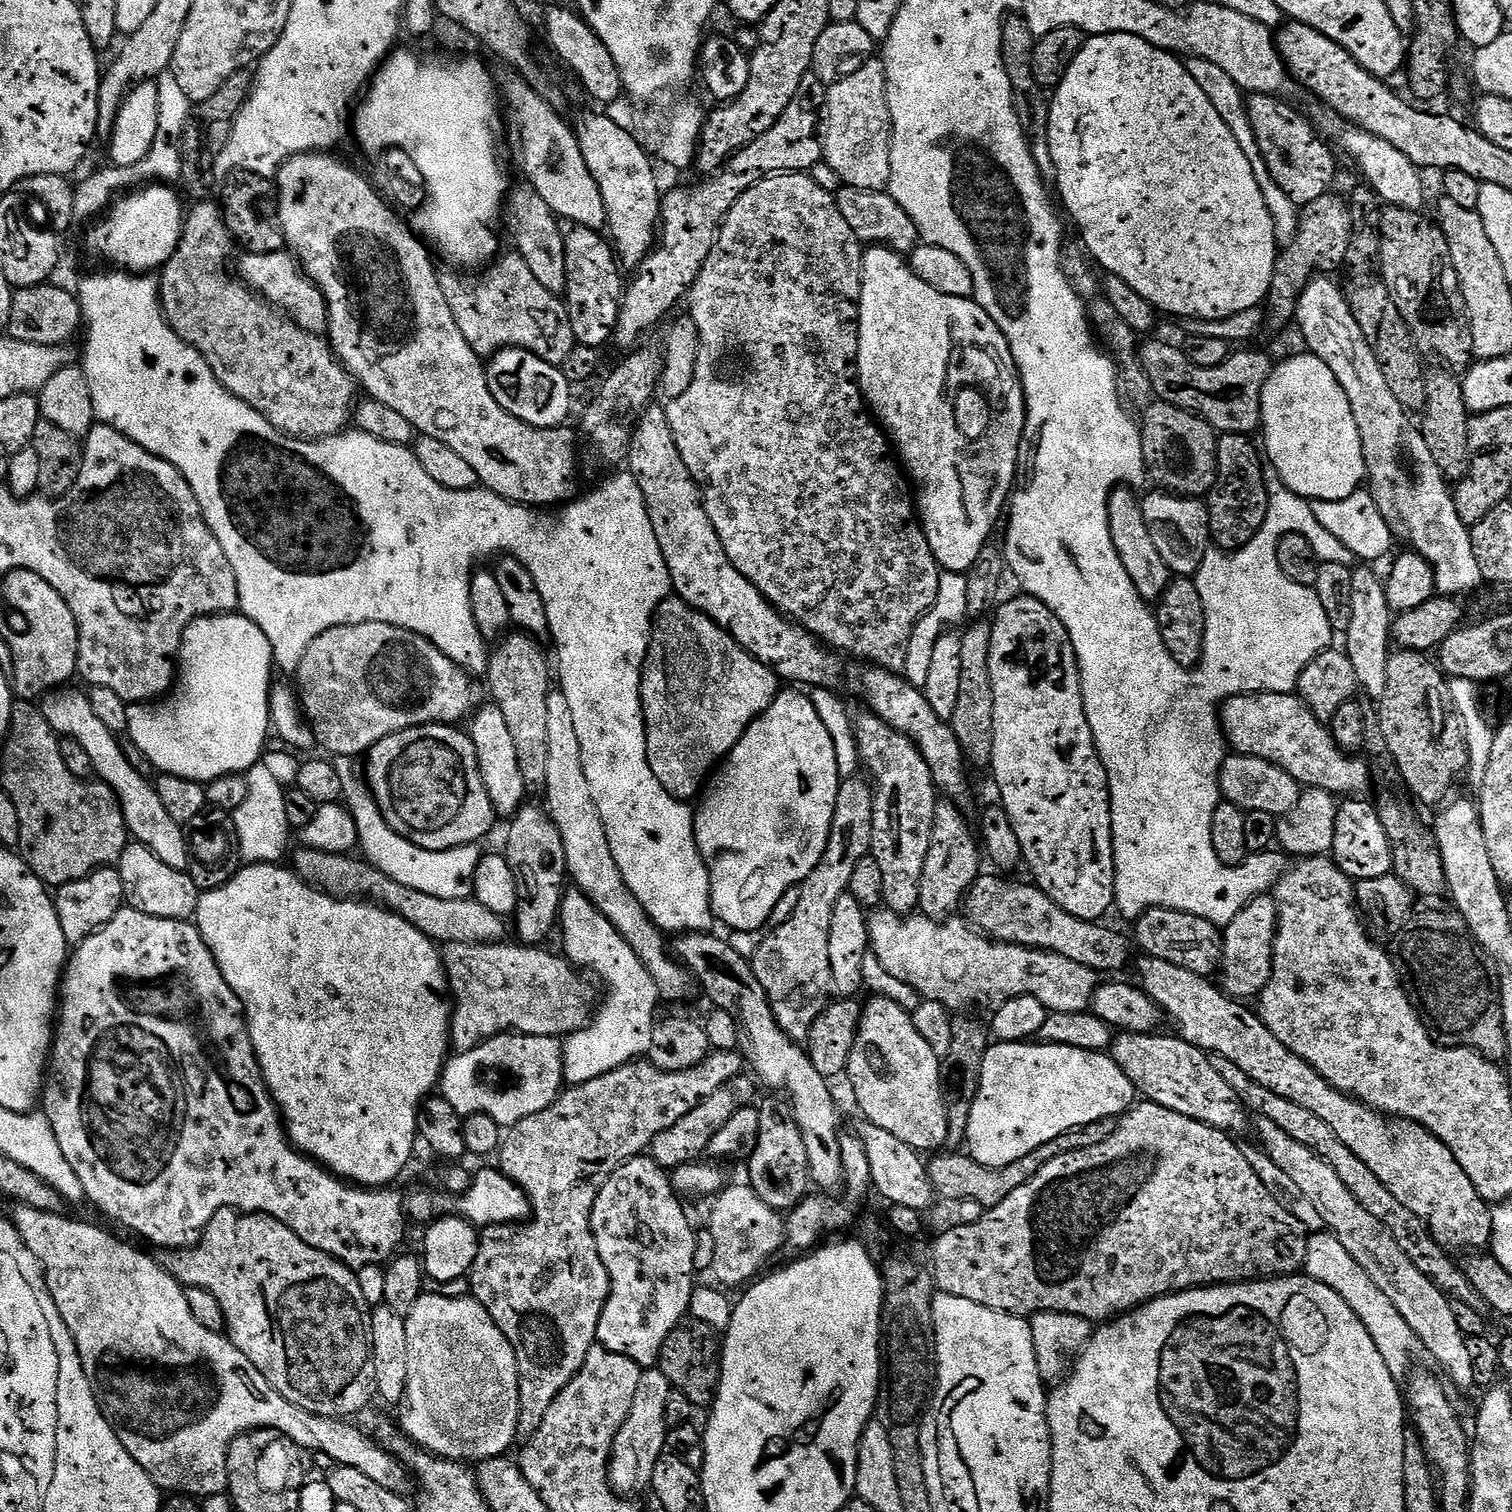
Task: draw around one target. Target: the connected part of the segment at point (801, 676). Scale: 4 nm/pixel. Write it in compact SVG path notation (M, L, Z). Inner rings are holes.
M650 406L640 416L639 422L636 424L636 432L632 436L630 442L630 450L626 461L626 470L634 478L634 482L638 482L638 490L642 490L642 498L646 502L646 510L650 514L650 526L654 526L654 534L658 538L658 546L662 546L662 558L666 558L666 570L670 570L670 578L672 579L673 593L679 599L685 600L691 608L696 608L702 614L706 614L718 626L722 626L722 630L726 630L734 638L734 642L738 642L738 646L742 646L751 656L758 658L758 662L762 662L770 671L781 681L787 682L792 686L808 686L804 684L812 684L813 689L827 688L829 690L839 689L840 679L844 676L845 657L835 650L829 650L817 637L806 629L797 626L784 613L779 612L775 604L772 604L758 590L758 586L754 586L754 582L750 582L750 578L746 578L736 569L734 562L730 562L730 558L726 558L726 546L722 546L722 538L718 538L718 530L714 530L714 522L710 522L710 514L706 514L704 509L704 498L700 495L700 487L694 482L694 478L690 474L690 470L686 470L686 462L682 462L682 454L678 454L678 442L674 442L674 434L670 430L670 422L668 421L667 411L663 407Z

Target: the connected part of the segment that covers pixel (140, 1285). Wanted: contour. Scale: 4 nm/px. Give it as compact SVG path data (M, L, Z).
M25 1204L13 1207L13 1209L13 1212L10 1213L12 1225L18 1230L22 1242L26 1242L28 1249L44 1265L44 1277L48 1283L50 1294L54 1298L54 1306L58 1306L58 1314L62 1314L62 1322L66 1322L70 1334L76 1340L80 1361L86 1370L92 1388L96 1391L96 1401L99 1402L101 1410L104 1411L104 1416L110 1422L114 1434L118 1434L122 1446L126 1446L130 1458L134 1458L134 1462L138 1462L138 1466L142 1466L142 1470L146 1470L146 1474L150 1474L150 1478L156 1483L157 1488L168 1494L179 1494L191 1498L203 1498L227 1493L228 1451L232 1443L238 1437L249 1432L261 1428L273 1428L279 1432L284 1432L286 1438L293 1440L305 1453L327 1454L329 1458L334 1458L337 1466L350 1466L354 1470L359 1470L362 1474L367 1474L371 1480L378 1482L378 1486L382 1486L382 1490L390 1490L390 1494L407 1497L409 1495L408 1491L413 1491L414 1477L412 1473L391 1452L387 1452L385 1448L380 1447L373 1437L371 1440L362 1429L355 1428L352 1422L347 1419L335 1416L319 1416L310 1410L302 1410L302 1406L294 1406L286 1398L282 1398L282 1394L278 1394L278 1390L274 1390L274 1386L270 1386L270 1382L266 1382L266 1378L262 1378L258 1366L254 1366L254 1362L250 1362L250 1358L246 1358L246 1354L242 1354L242 1350L235 1348L227 1335L214 1330L206 1330L206 1326L202 1326L202 1322L198 1322L192 1317L190 1302L184 1285L179 1284L153 1257L151 1260L146 1253L131 1248L126 1241L119 1240L118 1237L111 1236L108 1232L103 1232L96 1224L83 1224L82 1221L71 1220L70 1217L64 1216L65 1214L60 1212L43 1212Z

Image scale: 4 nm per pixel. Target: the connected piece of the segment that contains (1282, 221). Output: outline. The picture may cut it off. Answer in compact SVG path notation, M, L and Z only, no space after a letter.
M1189 59L1186 67L1190 78L1194 78L1194 82L1198 82L1198 87L1206 93L1206 98L1210 98L1214 110L1218 110L1222 122L1226 122L1226 126L1230 126L1230 134L1234 134L1238 146L1242 146L1242 154L1246 154L1246 158L1250 158L1254 178L1258 178L1258 190L1262 190L1262 198L1266 198L1266 210L1270 210L1270 218L1274 222L1277 237L1295 236L1300 225L1300 208L1294 202L1290 202L1290 198L1286 198L1285 192L1278 187L1278 182L1274 182L1274 178L1270 178L1270 170L1266 170L1266 162L1262 158L1262 154L1258 150L1258 142L1254 138L1254 126L1250 126L1245 93L1236 85L1234 78L1230 78L1230 74L1225 74L1220 67L1214 66L1214 62Z

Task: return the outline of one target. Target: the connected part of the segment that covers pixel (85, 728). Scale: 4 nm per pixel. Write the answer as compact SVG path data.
M61 686L53 688L51 692L44 693L39 701L42 714L46 722L63 738L74 739L86 750L95 775L105 784L109 784L120 803L122 814L126 818L129 837L135 843L149 848L166 866L174 866L174 870L188 871L188 837L185 825L179 824L174 818L170 818L166 806L162 806L162 798L158 798L158 790L151 779L140 773L141 769L122 754L122 746L117 733L106 730L106 725L94 714L90 707L88 692L72 688L73 686Z

